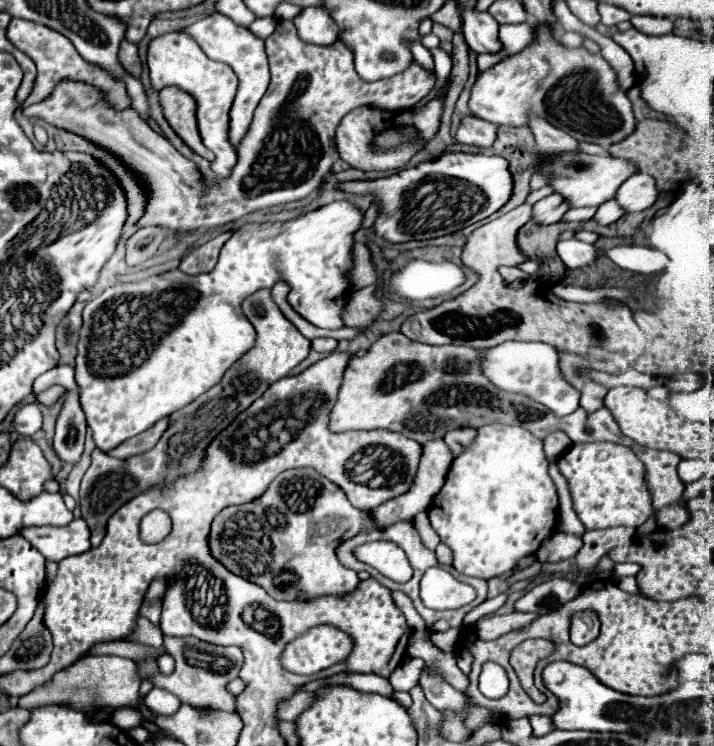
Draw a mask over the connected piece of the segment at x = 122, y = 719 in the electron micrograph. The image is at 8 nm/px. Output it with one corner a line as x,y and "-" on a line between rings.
122,706
122,708
116,708
112,714
112,722
116,726
120,726
122,730
136,728
142,724
142,720
144,720
144,716
136,706

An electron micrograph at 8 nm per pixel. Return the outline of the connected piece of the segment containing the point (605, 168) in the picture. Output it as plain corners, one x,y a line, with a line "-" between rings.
534,152
534,160
536,162
530,170
544,174
548,178
548,186
554,188
556,194
564,196
570,206
598,206
604,200
614,198
616,188
636,172
636,168
626,160
616,160
610,156
590,156
584,152
562,152
548,158
540,158

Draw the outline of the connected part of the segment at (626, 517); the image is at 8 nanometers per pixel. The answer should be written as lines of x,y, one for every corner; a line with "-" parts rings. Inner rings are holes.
614,442
572,444
558,458
558,468
566,476
574,500
574,510
586,530
606,530
614,526
637,528
654,512
642,462
632,450

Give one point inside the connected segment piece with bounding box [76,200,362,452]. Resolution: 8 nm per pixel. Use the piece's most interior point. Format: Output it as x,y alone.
129,377

